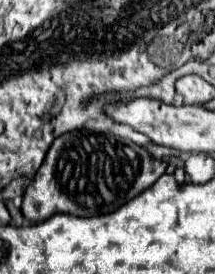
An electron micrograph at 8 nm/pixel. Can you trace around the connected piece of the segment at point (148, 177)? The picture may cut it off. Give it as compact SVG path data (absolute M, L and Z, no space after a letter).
M76 129L64 133L58 139L54 139L34 181L26 187L22 215L28 223L42 223L46 217L52 217L56 213L70 213L76 217L94 217L94 215L112 213L124 203L128 203L130 199L134 199L136 195L140 195L150 185L154 185L156 179L166 171L166 165L168 165L166 161L154 161L144 147L136 145L130 139L116 137L110 131Z

